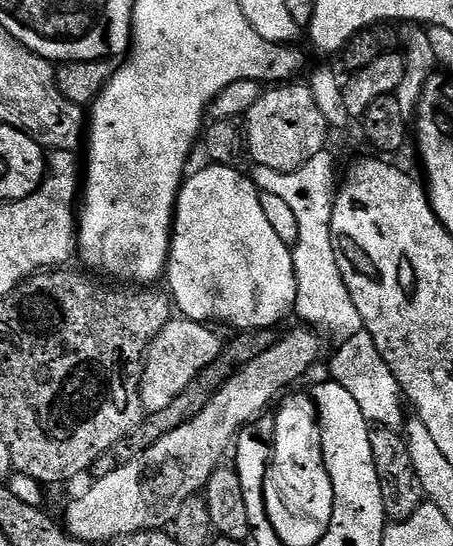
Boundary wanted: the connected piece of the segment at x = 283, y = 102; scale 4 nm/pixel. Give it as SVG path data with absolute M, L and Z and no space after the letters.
M297 82L274 86L277 87L274 91L266 90L244 116L243 135L247 140L247 155L254 159L252 162L258 167L291 173L307 165L315 153L326 150L325 138L331 135L331 128L327 121L323 121L323 113L319 113L319 105L315 105L309 86Z

